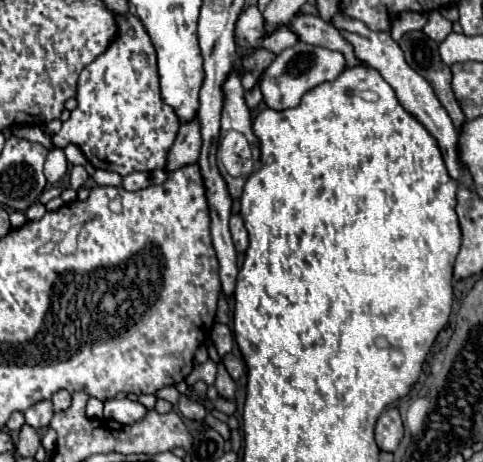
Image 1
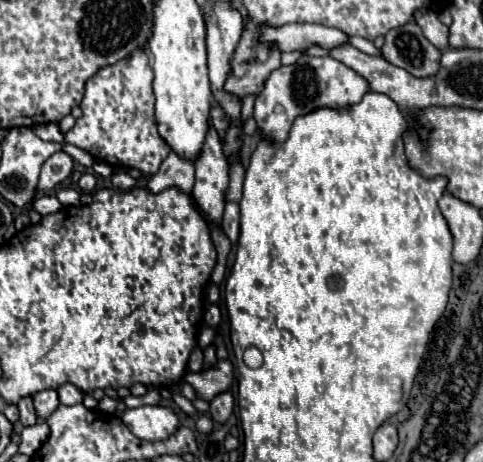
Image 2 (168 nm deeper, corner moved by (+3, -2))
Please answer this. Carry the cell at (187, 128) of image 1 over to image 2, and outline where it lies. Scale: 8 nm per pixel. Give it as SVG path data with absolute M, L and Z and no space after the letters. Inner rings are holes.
M171 152L163 160L159 172L149 178L147 190L151 194L159 194L167 188L179 188L181 192L189 194L193 184L195 184L195 166L189 160L183 160Z

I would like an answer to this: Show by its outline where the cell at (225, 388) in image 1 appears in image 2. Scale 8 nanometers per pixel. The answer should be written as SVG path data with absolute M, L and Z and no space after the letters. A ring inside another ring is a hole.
M229 392L219 394L217 398L211 400L209 412L211 412L211 418L213 418L213 420L217 420L219 424L225 424L225 422L229 420L231 412L233 412L233 396L231 396Z

